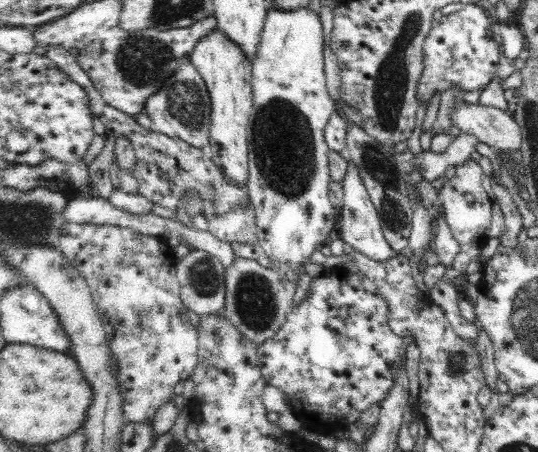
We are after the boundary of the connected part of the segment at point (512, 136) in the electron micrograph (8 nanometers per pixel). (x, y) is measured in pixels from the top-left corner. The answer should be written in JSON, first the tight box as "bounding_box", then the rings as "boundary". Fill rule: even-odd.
{"bounding_box":[448,101,522,148],"boundary":[[[457,101],[448,113],[448,120],[451,127],[475,136],[478,142],[492,148],[520,148],[522,136],[515,118],[493,106]]]}

